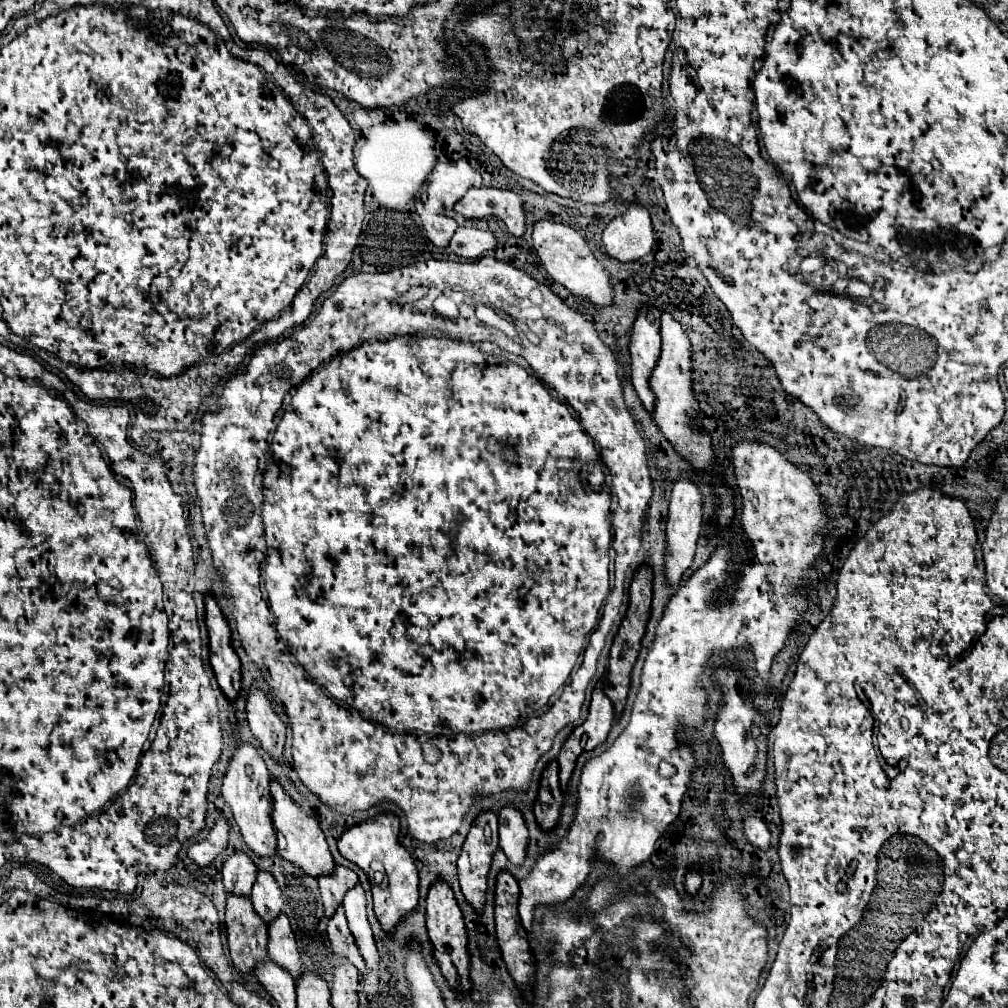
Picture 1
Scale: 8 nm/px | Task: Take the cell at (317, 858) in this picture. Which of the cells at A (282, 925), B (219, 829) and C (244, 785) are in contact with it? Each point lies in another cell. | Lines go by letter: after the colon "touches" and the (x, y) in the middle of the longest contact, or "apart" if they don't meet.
A: apart
B: apart
C: touches (271, 813)

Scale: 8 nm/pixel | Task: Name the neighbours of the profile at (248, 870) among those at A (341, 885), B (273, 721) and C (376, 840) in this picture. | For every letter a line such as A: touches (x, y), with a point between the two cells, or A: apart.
A: apart
B: apart
C: apart

